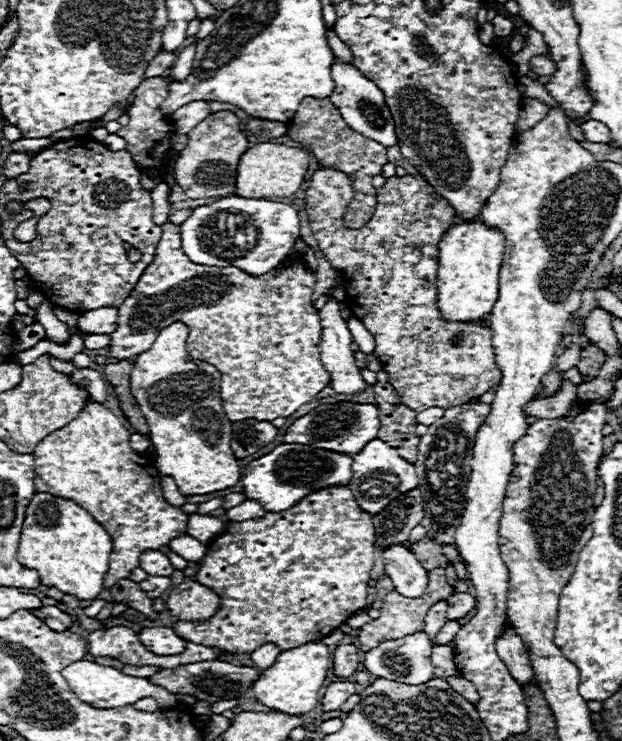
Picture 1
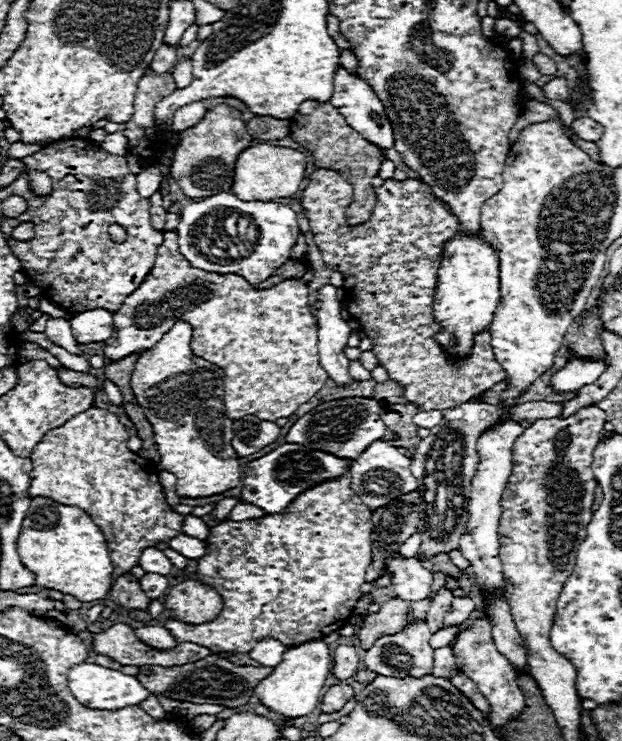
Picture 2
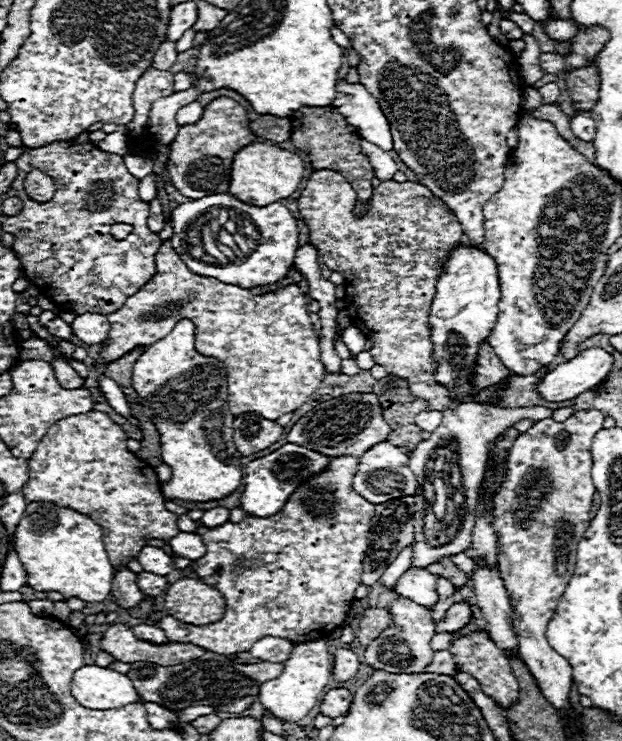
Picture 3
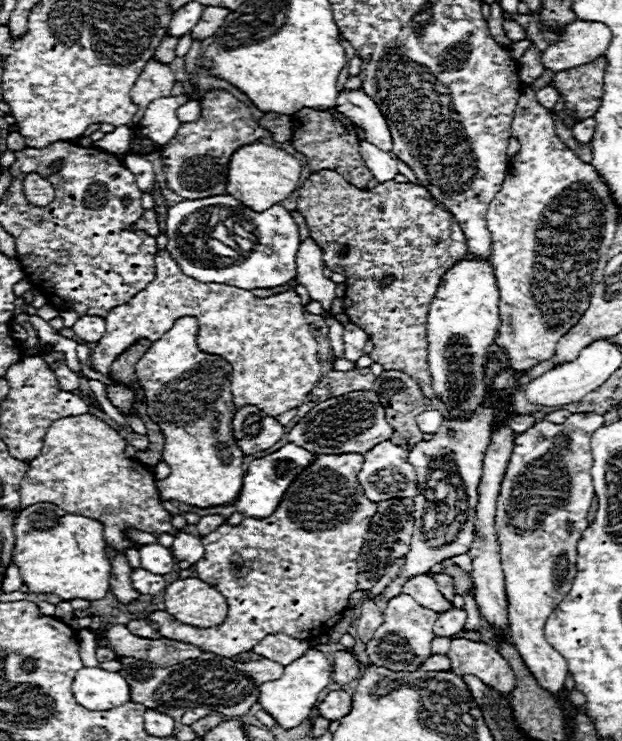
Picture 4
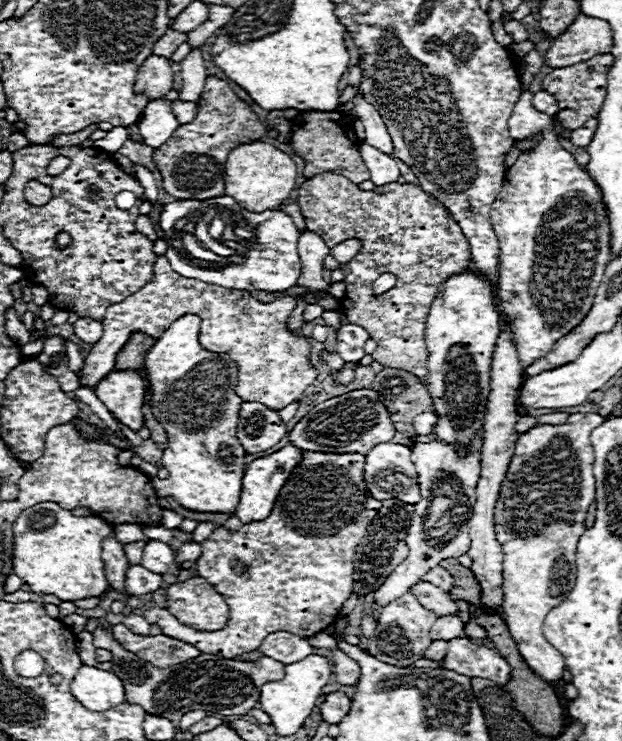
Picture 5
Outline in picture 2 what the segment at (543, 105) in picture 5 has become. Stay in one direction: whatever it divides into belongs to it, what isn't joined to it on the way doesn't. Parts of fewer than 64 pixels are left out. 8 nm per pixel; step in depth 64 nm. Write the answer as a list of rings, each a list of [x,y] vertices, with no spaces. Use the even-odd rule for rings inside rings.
[[[556,78],[556,80],[548,82],[546,86],[542,86],[542,92],[544,92],[546,98],[552,98],[552,100],[566,100],[566,98],[568,98],[566,80],[564,80],[564,78]]]

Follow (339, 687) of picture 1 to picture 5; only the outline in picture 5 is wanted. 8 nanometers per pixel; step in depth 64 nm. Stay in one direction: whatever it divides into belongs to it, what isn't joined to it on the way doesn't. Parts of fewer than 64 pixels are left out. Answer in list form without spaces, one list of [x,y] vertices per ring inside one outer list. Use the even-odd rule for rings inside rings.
[[[332,692],[326,696],[326,702],[320,704],[322,720],[328,724],[340,724],[340,720],[350,712],[350,698],[342,692]]]

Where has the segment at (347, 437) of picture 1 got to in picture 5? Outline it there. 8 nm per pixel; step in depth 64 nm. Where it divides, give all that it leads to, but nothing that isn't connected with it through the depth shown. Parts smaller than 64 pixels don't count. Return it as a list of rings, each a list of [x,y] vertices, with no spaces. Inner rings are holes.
[[[352,390],[348,394],[330,398],[314,406],[288,434],[292,446],[314,452],[370,452],[376,444],[394,438],[394,424],[390,420],[388,408],[382,404],[376,390]]]

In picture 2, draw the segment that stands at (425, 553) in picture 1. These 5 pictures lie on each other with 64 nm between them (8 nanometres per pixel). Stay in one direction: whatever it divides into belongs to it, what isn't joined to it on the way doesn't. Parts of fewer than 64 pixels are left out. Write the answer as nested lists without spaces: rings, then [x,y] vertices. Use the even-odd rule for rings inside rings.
[[[440,554],[440,556],[434,556],[432,560],[424,560],[422,562],[430,572],[442,572],[446,576],[452,576],[456,580],[460,580],[460,570],[450,562],[448,554]]]

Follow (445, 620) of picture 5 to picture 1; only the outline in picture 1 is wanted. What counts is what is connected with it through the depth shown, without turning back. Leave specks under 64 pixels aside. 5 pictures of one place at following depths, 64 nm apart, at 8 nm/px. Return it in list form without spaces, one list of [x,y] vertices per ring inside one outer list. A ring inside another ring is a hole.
[[[452,594],[448,598],[448,620],[464,618],[476,606],[476,598],[472,594]]]

